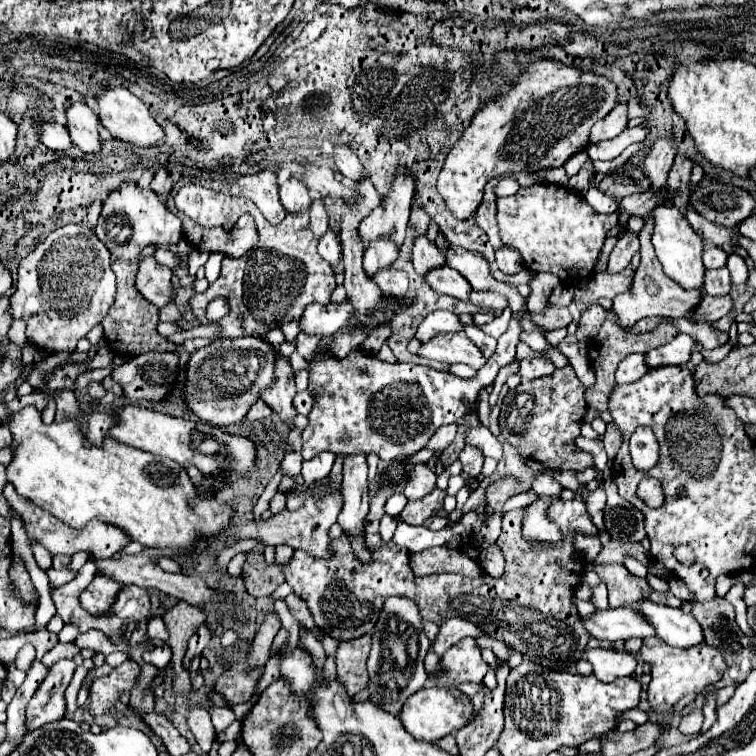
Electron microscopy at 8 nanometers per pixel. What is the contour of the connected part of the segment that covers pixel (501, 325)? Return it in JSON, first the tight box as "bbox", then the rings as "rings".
{"bbox":[479,308,511,338],"rings":[[[505,308],[505,310],[501,312],[501,316],[497,316],[495,320],[491,320],[489,324],[485,324],[485,326],[479,328],[483,330],[485,334],[493,336],[493,338],[501,338],[501,336],[507,332],[509,320],[511,320],[511,310],[509,310],[509,308]]]}

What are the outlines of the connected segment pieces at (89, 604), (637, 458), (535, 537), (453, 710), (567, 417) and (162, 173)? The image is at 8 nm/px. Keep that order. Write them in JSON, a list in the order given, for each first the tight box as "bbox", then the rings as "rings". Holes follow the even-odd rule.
[{"bbox":[81,576,123,616],"rings":[[[107,576],[95,578],[87,590],[81,592],[81,606],[93,614],[93,616],[109,616],[109,608],[113,606],[113,596],[123,586],[117,584],[117,580],[109,580]]]},{"bbox":[629,426,659,472],"rings":[[[639,426],[639,428],[633,432],[629,448],[631,448],[631,456],[633,456],[633,466],[635,466],[637,470],[647,472],[647,470],[651,470],[651,468],[657,464],[657,460],[659,460],[659,452],[657,452],[657,450],[659,450],[659,444],[657,444],[657,440],[655,440],[653,430],[647,428],[647,426]]]},{"bbox":[523,496,561,544],"rings":[[[541,496],[537,502],[527,506],[527,516],[523,522],[523,536],[537,544],[561,544],[559,528],[547,518],[547,508],[553,502],[551,496]]]},{"bbox":[401,686,475,742],"rings":[[[423,686],[419,692],[407,698],[401,710],[401,722],[405,730],[415,738],[415,740],[425,740],[425,742],[437,742],[443,736],[455,734],[459,728],[469,724],[469,720],[475,716],[471,698],[465,696],[461,690],[447,690],[439,686]]]},{"bbox":[499,366,593,472],"rings":[[[565,366],[561,370],[555,370],[551,376],[523,382],[517,388],[509,390],[501,404],[499,428],[501,436],[517,450],[521,458],[535,460],[549,470],[563,468],[579,472],[593,466],[591,454],[575,444],[585,412],[585,386],[575,376],[575,370],[571,366]],[[523,418],[527,418],[527,428],[517,428]]]},{"bbox":[151,168,173,198],"rings":[[[161,168],[161,170],[155,174],[153,182],[151,182],[151,190],[153,190],[159,198],[167,198],[169,192],[171,192],[171,188],[173,188],[171,176],[169,176],[169,172],[167,172],[165,168]]]}]

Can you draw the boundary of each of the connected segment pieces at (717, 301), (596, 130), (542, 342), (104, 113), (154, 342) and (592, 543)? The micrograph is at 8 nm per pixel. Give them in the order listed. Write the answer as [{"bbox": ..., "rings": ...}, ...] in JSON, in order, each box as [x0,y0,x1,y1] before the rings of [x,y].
[{"bbox":[689,294,731,322],"rings":[[[705,294],[701,298],[701,304],[697,304],[697,308],[693,308],[693,312],[689,312],[689,318],[693,322],[715,322],[719,318],[723,318],[729,310],[731,310],[731,296],[709,296]]]},{"bbox":[589,104,627,144],"rings":[[[617,104],[603,120],[593,124],[589,144],[597,144],[601,140],[615,138],[617,134],[621,134],[625,130],[625,126],[627,126],[627,106]]]},{"bbox":[520,332,549,351],"rings":[[[525,332],[520,334],[520,340],[526,343],[534,351],[544,351],[549,349],[549,343],[540,332]]]},{"bbox":[97,88,165,148],"rings":[[[113,88],[113,90],[103,92],[101,96],[97,96],[97,104],[99,104],[101,124],[115,138],[119,138],[123,142],[129,142],[129,144],[133,144],[137,148],[155,148],[155,146],[163,144],[163,140],[165,140],[163,128],[149,114],[149,108],[135,94],[131,94],[127,88]]]},{"bbox":[101,260,179,358],"rings":[[[113,260],[111,264],[115,276],[117,276],[117,298],[101,322],[105,330],[105,340],[115,356],[121,358],[135,358],[145,352],[175,352],[179,346],[171,344],[165,336],[157,332],[159,324],[159,308],[149,304],[135,288],[135,276],[137,276],[137,262],[119,262]]]},{"bbox":[575,538,601,560],"rings":[[[575,538],[575,546],[587,556],[587,560],[595,560],[595,556],[601,552],[599,538]]]}]

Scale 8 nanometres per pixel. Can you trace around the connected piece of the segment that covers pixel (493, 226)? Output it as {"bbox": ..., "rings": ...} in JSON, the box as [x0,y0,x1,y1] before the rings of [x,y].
{"bbox":[475,177,503,250],"rings":[[[503,177],[491,178],[485,186],[485,196],[483,196],[483,202],[475,214],[475,220],[477,224],[485,230],[485,234],[489,236],[489,242],[493,244],[493,248],[497,250],[501,246],[501,238],[499,238],[499,232],[497,232],[497,194],[495,194],[495,186],[497,182]]]}

